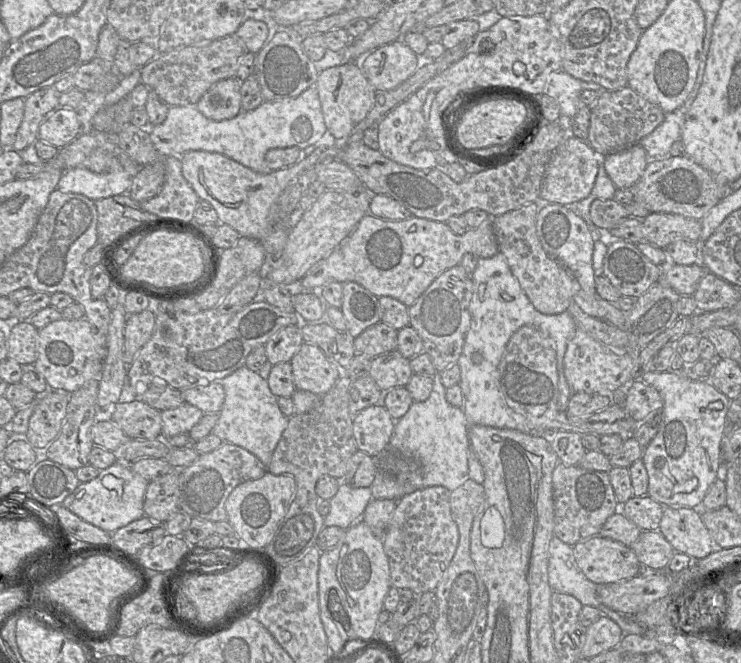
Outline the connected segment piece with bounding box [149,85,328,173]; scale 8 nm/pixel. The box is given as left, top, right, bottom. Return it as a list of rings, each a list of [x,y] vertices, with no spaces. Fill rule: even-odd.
[[[315,85],[297,96],[264,101],[253,110],[242,110],[235,117],[221,121],[207,118],[196,106],[169,106],[166,119],[149,127],[149,133],[161,157],[182,156],[190,150],[217,152],[259,173],[270,172],[265,161],[268,150],[291,146],[304,149],[328,136]]]

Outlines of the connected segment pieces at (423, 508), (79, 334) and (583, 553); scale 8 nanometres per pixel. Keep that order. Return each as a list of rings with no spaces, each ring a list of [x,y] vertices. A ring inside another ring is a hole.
[[[431,486],[401,497],[383,536],[388,557],[391,585],[410,589],[415,595],[435,591],[449,566],[459,541],[459,532],[451,516],[450,491],[443,486]]]
[[[85,318],[58,319],[39,329],[38,356],[34,362],[48,388],[74,392],[87,381],[99,378],[106,356],[106,335],[99,333]]]
[[[593,536],[573,546],[577,566],[596,585],[635,577],[643,566],[630,546],[603,536]]]

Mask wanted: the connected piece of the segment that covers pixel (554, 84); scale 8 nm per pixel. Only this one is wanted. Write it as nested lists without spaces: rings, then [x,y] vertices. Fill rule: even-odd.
[[[559,70],[551,73],[543,94],[547,94],[557,101],[560,115],[572,118],[581,107],[586,106],[579,98],[584,90],[604,92],[604,88],[598,83],[585,82]]]

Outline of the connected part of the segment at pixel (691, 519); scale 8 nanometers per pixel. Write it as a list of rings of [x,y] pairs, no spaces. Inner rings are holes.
[[[662,506],[664,511],[658,530],[675,552],[701,559],[715,550],[714,541],[702,520],[701,509]]]

